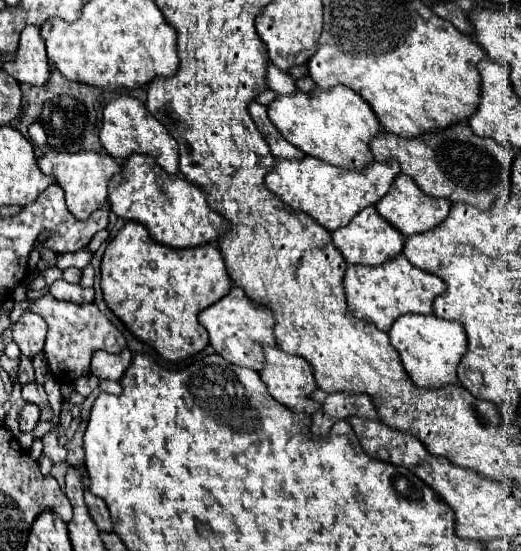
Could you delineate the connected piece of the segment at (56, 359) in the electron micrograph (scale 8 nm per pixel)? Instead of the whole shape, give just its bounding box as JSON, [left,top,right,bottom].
[27,292,125,384]

